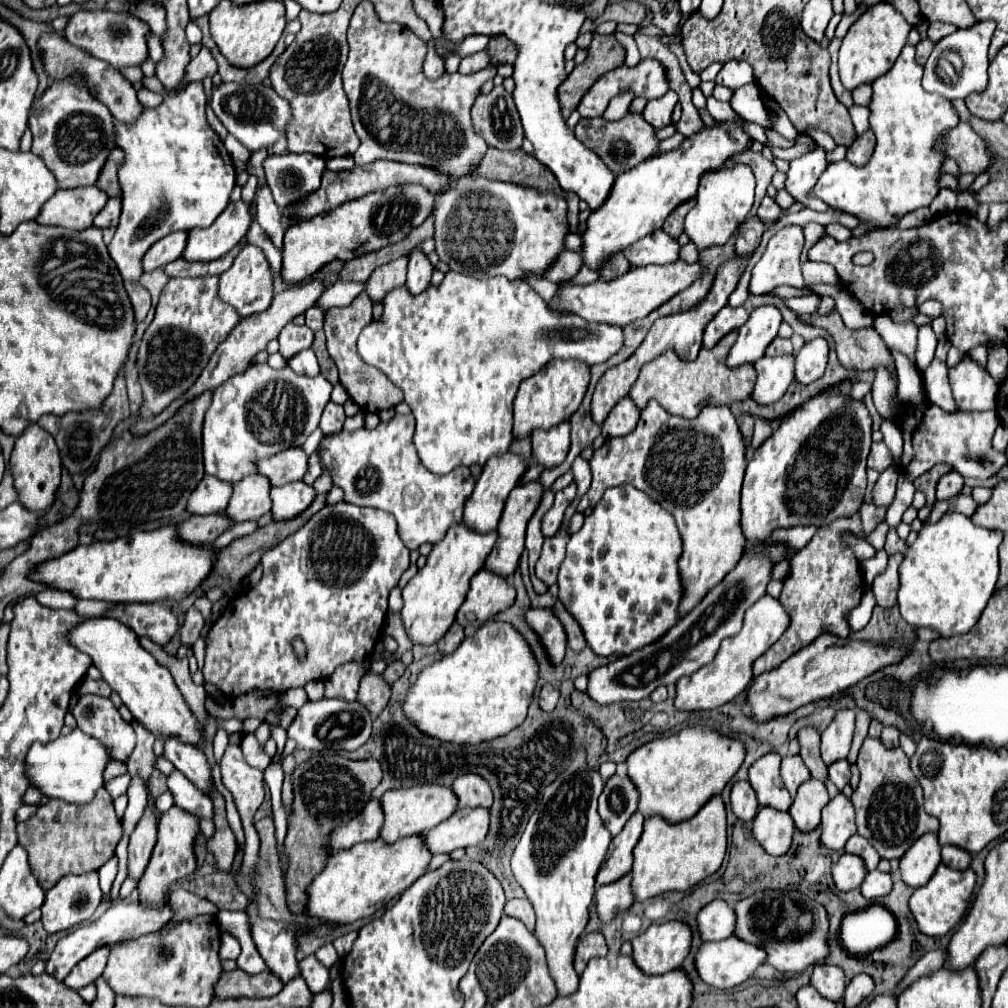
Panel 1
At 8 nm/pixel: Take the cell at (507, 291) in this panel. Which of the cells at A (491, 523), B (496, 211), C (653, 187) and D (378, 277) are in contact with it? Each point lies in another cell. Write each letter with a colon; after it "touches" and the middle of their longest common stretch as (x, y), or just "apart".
A: touches (494, 455)
B: touches (486, 277)
C: apart
D: touches (390, 290)

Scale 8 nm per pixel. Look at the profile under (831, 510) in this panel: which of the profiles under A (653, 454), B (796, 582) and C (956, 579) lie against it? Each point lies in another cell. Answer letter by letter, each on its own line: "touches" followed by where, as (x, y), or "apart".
A: touches (740, 506)
B: touches (838, 518)
C: apart

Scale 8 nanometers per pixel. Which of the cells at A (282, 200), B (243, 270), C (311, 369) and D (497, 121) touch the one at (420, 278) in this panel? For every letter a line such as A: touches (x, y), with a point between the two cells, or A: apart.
A: apart
B: apart
C: apart
D: apart

